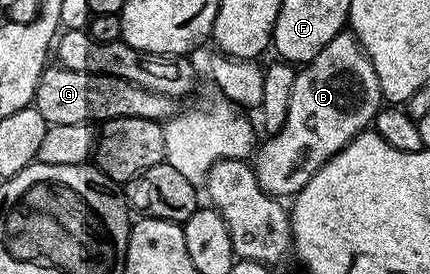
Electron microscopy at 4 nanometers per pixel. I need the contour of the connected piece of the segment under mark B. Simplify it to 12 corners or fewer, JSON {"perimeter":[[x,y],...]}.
{"perimeter":[[342,32],[297,73],[286,122],[254,154],[281,200],[382,108],[378,76]]}

